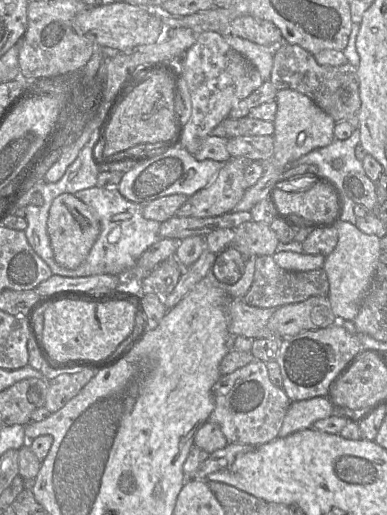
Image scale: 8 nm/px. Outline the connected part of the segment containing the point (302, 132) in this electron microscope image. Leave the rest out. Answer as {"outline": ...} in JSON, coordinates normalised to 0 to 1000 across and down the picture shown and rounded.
{"outline":[[[736,173],[718,175],[711,190],[716,202],[716,217],[708,231],[708,297],[700,309],[685,317],[685,330],[674,346],[659,359],[638,365],[618,394],[599,406],[597,412],[646,412],[656,398],[667,392],[695,386],[700,373],[716,359],[716,350],[729,346],[729,336],[744,328],[744,318],[773,309],[778,303],[796,299],[811,289],[848,283],[863,272],[866,235],[855,225],[827,212],[811,198],[786,183],[767,177]]]}

